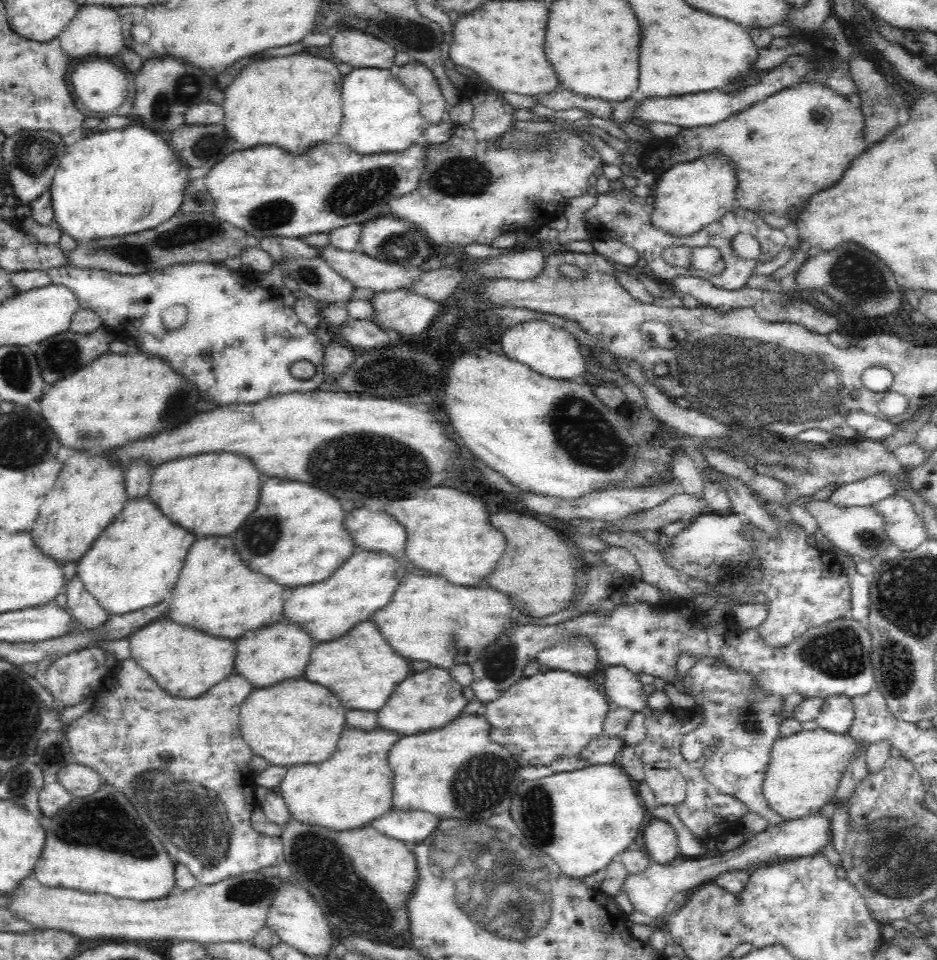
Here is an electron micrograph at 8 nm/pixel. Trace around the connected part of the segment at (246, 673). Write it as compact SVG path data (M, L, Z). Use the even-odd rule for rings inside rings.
M278 622L271 626L258 628L247 632L234 642L234 673L245 678L253 689L270 688L304 676L312 649L318 644L303 631L297 624Z

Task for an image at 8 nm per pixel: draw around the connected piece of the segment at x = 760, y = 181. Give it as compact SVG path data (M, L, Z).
M802 82L798 86L786 88L750 106L743 112L730 116L727 120L712 126L680 128L676 136L664 139L659 143L655 138L646 142L642 162L654 174L670 170L675 164L691 162L693 159L708 158L721 154L731 162L735 176L735 197L733 206L750 212L766 212L794 219L804 206L810 204L816 192L834 188L844 172L850 168L852 160L864 152L864 116L861 107L852 106L844 96L834 94L827 86L815 82Z

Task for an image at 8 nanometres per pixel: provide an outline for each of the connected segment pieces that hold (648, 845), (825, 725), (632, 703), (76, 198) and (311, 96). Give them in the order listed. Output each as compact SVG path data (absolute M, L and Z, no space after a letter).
M652 820L643 834L645 848L651 861L662 865L672 865L680 856L675 830L665 821Z
M840 694L827 698L820 714L815 719L818 726L828 732L848 735L854 718L855 710L852 699Z
M622 665L604 666L599 684L602 693L611 706L626 707L634 712L642 711L646 706L646 694L638 674Z
M142 126L98 132L65 148L49 188L54 225L79 242L152 230L180 211L187 181L186 168L159 134Z
M296 54L288 58L264 60L262 64L254 64L235 78L224 90L223 127L227 135L234 139L240 148L256 148L262 144L275 145L289 154L302 156L312 150L316 144L328 142L334 134L338 134L342 124L342 76L336 68L337 61L308 54Z

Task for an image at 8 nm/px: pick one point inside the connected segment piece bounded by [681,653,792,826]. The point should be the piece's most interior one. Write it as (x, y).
(740, 721)

